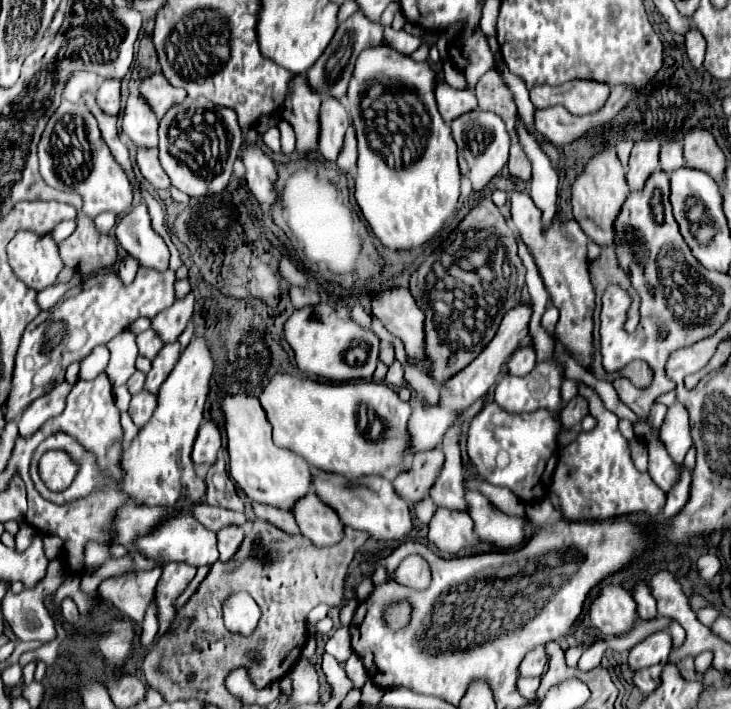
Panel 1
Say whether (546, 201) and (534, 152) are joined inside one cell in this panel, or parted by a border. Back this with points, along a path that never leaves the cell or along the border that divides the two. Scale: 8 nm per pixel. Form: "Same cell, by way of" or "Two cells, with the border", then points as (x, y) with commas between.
Same cell, by way of (544, 177)

